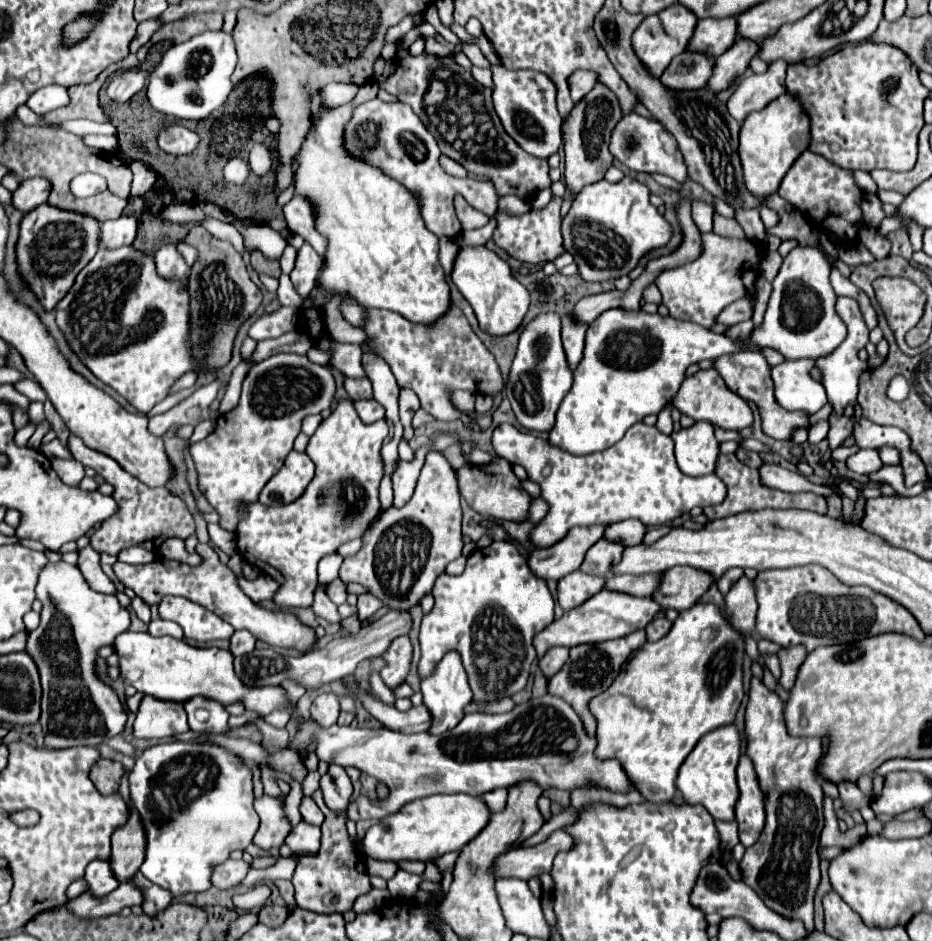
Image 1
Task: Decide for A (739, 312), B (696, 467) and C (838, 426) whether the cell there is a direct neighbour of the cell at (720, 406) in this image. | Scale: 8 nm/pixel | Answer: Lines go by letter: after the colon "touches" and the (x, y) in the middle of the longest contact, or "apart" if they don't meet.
A: apart
B: touches (706, 421)
C: apart

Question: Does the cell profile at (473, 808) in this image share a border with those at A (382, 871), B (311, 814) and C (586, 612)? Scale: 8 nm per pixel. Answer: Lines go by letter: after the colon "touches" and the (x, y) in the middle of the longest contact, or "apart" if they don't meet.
A: touches (380, 860)
B: apart
C: apart

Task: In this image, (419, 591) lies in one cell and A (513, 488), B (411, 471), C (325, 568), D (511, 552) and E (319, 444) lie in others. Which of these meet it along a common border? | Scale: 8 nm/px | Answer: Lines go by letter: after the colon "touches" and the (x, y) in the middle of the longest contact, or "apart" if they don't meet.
A: touches (457, 482)
B: touches (415, 483)
C: touches (339, 567)
D: touches (436, 580)
E: touches (370, 522)

